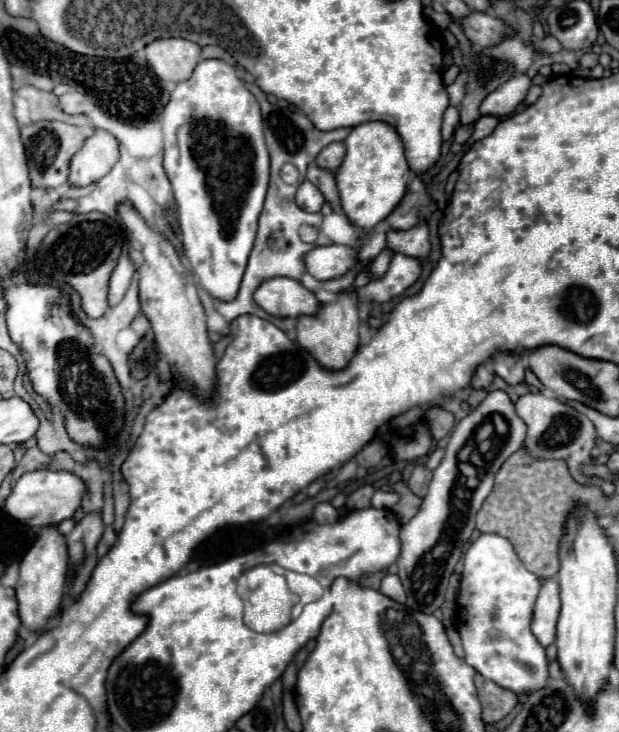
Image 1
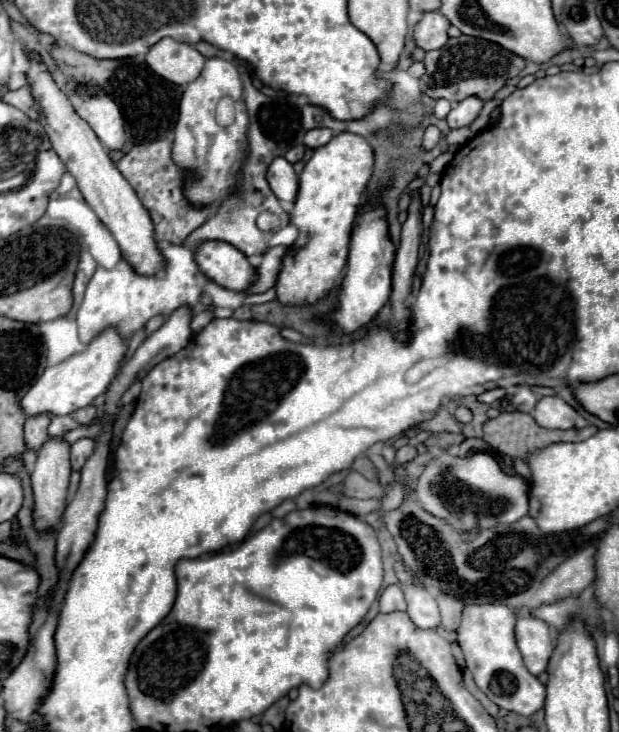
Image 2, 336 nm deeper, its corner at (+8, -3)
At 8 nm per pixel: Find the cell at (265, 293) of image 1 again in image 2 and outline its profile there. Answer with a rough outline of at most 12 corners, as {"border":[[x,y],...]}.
{"border":[[225,241],[195,249],[199,269],[217,285],[245,291],[255,267]]}

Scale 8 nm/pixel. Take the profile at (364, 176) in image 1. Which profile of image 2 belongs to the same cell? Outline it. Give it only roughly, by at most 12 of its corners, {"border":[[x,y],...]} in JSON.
{"border":[[339,133],[313,151],[275,283],[315,303],[347,263],[373,149]]}

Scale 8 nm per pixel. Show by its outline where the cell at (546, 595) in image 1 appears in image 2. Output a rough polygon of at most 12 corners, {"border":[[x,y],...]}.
{"border":[[533,615],[515,623],[529,673],[541,675],[553,653],[549,625]]}

